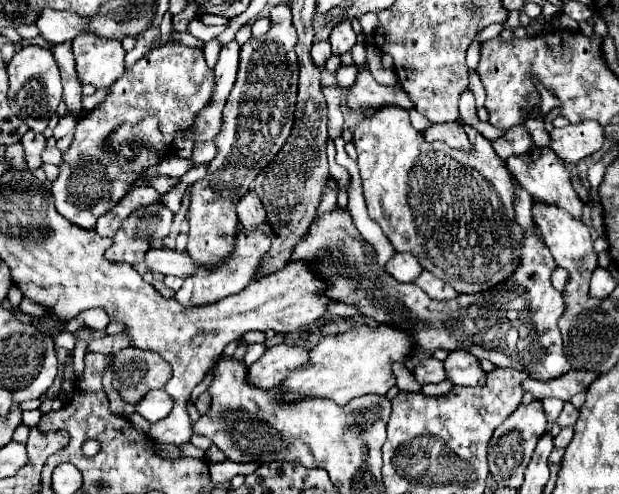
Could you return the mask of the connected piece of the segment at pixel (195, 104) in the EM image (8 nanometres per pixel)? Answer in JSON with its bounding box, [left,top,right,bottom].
[52,43,214,231]

